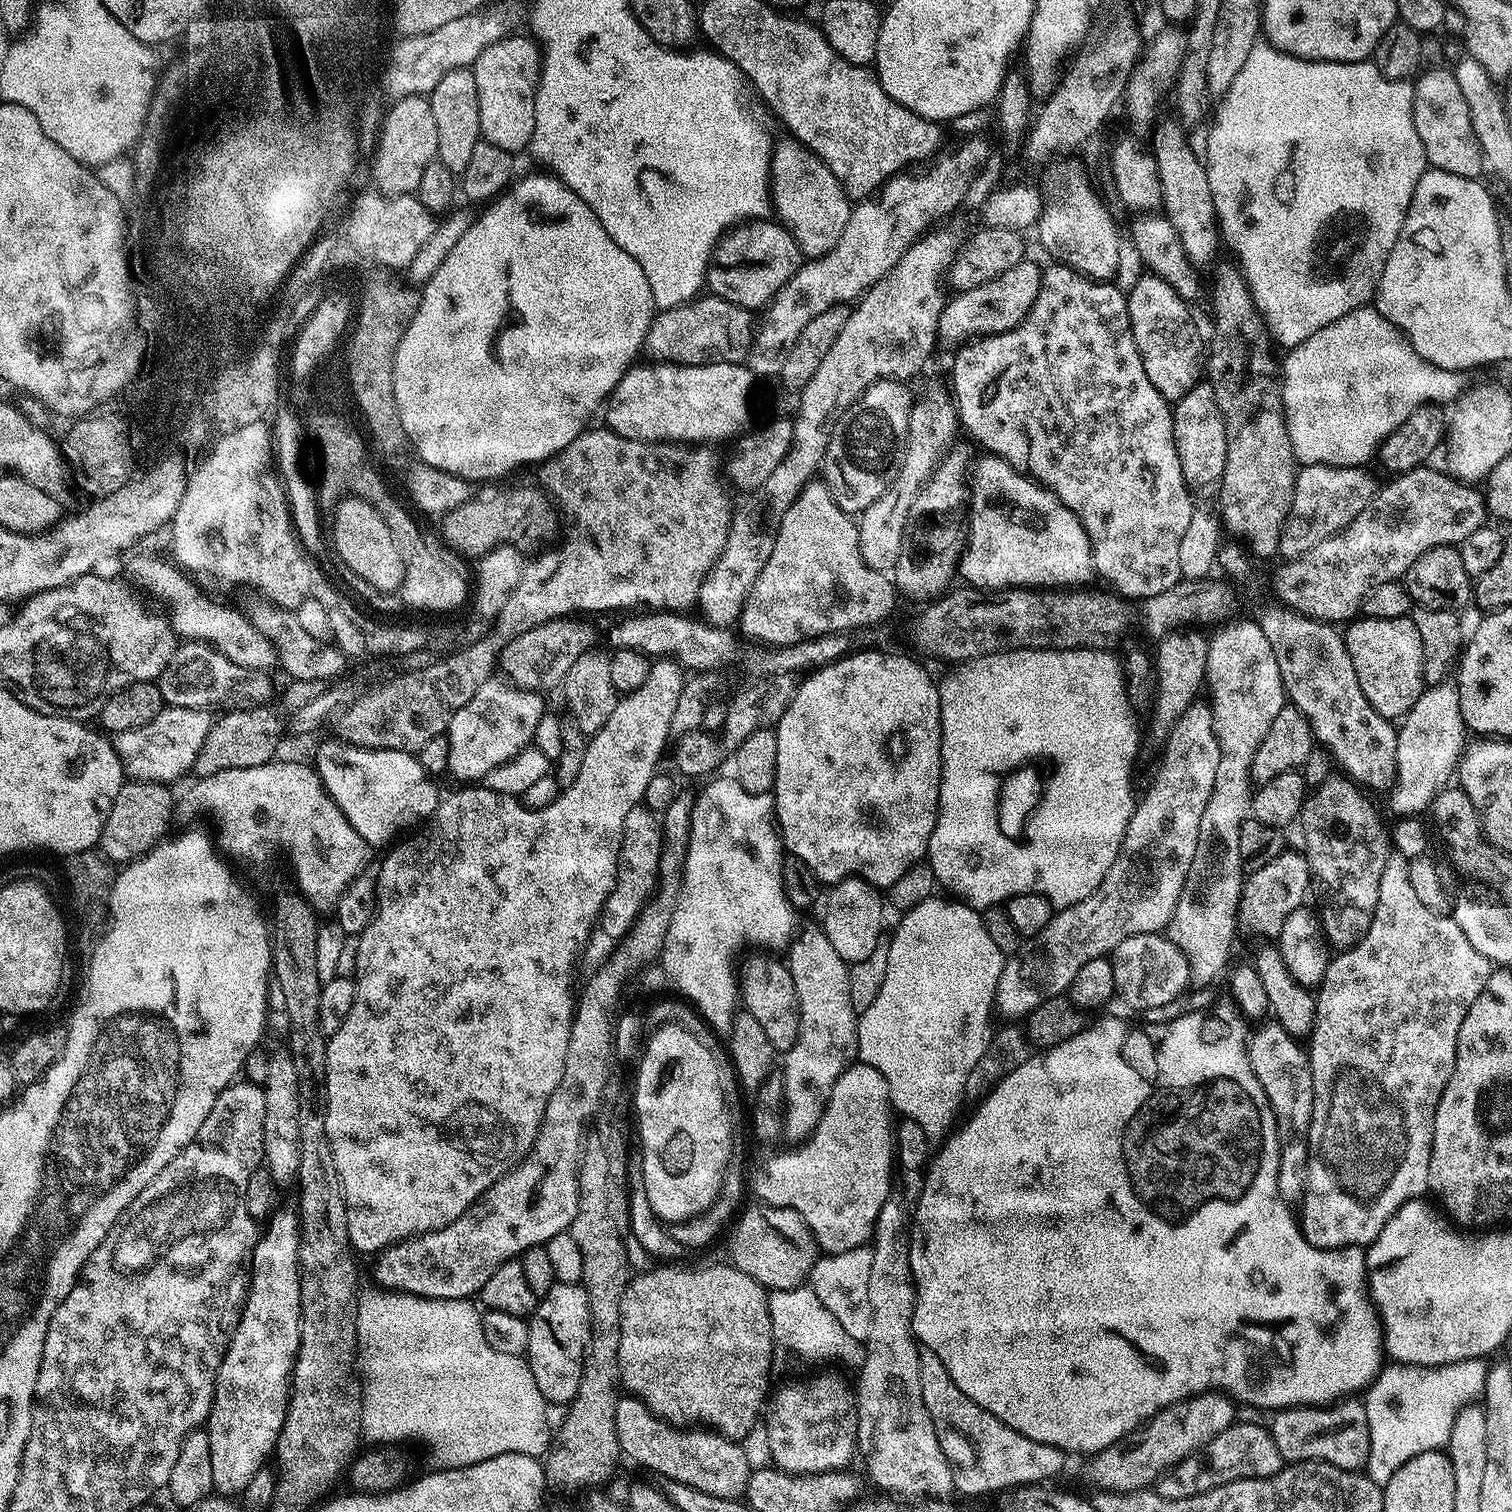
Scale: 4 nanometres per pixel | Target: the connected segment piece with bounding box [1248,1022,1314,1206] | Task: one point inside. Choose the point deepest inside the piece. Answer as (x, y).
(1283, 1068)

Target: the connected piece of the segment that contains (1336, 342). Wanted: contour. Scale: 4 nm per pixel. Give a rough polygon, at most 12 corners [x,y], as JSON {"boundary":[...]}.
{"boundary":[[1372,306],[1282,360],[1301,465],[1367,465],[1457,373]]}

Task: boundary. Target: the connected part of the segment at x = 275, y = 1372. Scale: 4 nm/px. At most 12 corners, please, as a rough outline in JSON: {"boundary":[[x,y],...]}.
{"boundary":[[273,1211],[208,1411],[213,1489],[269,1463],[300,1349],[300,1221]]}

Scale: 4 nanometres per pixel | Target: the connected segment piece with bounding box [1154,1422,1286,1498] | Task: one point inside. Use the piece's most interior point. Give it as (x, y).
(1242, 1451)

